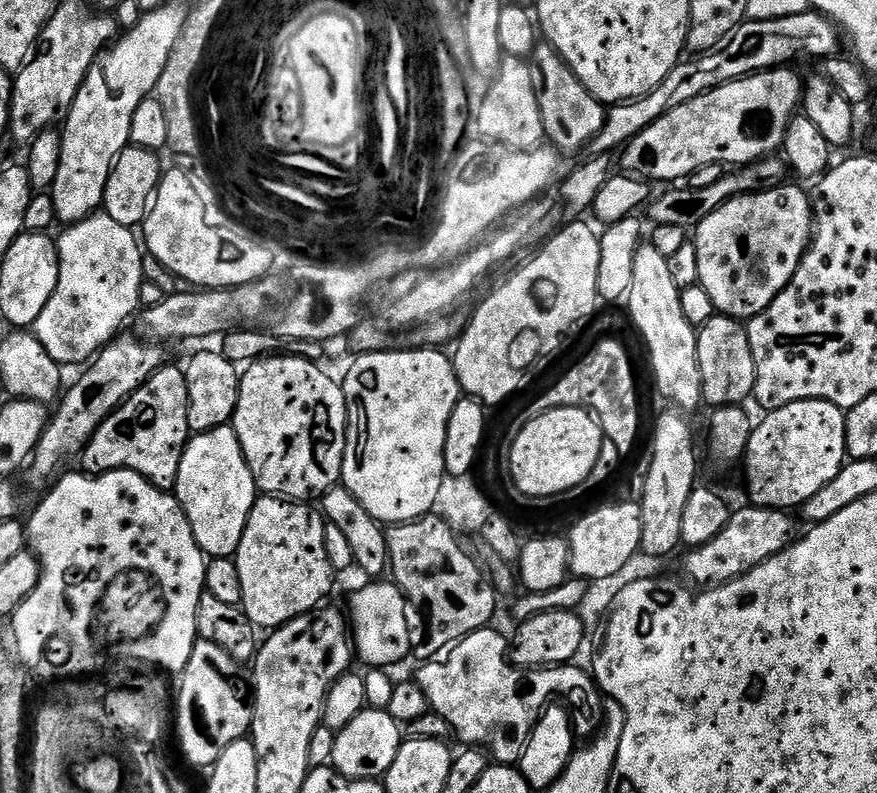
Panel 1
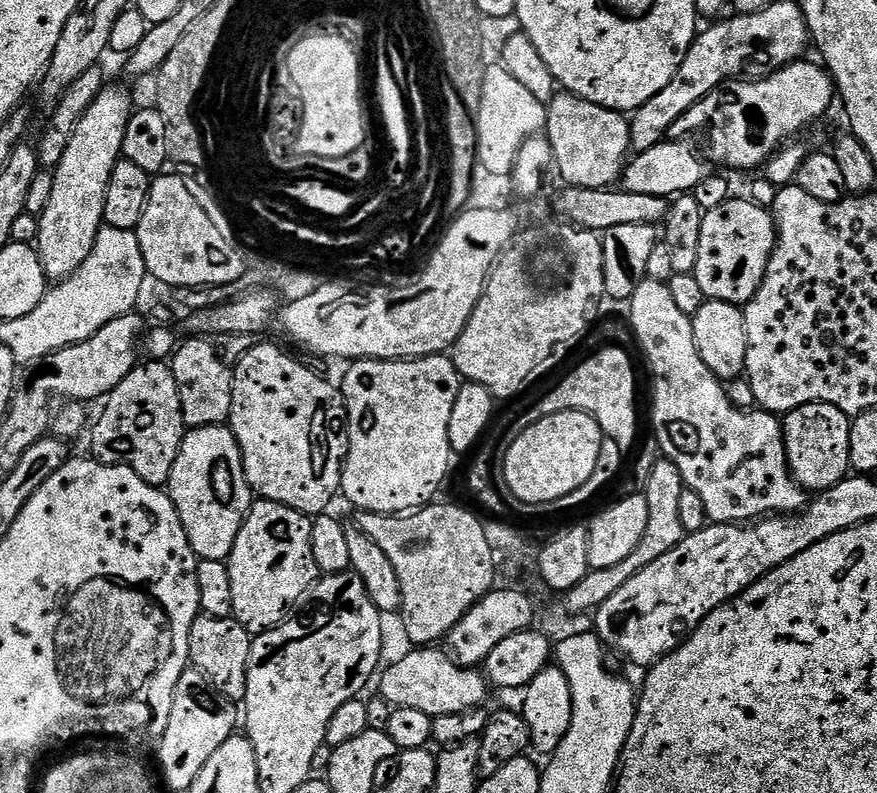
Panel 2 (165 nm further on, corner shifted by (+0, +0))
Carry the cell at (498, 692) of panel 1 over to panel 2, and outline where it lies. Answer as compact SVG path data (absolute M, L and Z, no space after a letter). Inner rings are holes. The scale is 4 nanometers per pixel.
M432 646L413 647L408 650L412 652L406 653L401 660L394 661L388 669L385 667L378 676L378 695L393 708L422 710L422 714L431 717L458 714L458 710L481 707L485 703L485 677L479 671L463 668L447 651L436 650Z

